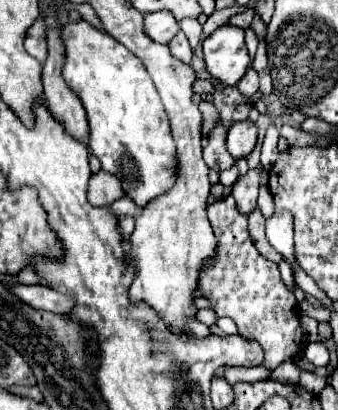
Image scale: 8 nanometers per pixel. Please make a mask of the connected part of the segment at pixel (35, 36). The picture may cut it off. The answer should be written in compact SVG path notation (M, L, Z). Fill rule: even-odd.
M39 16L33 26L27 30L25 34L25 50L39 62L43 64L45 62L45 56L47 56L47 26L45 26L45 18Z

